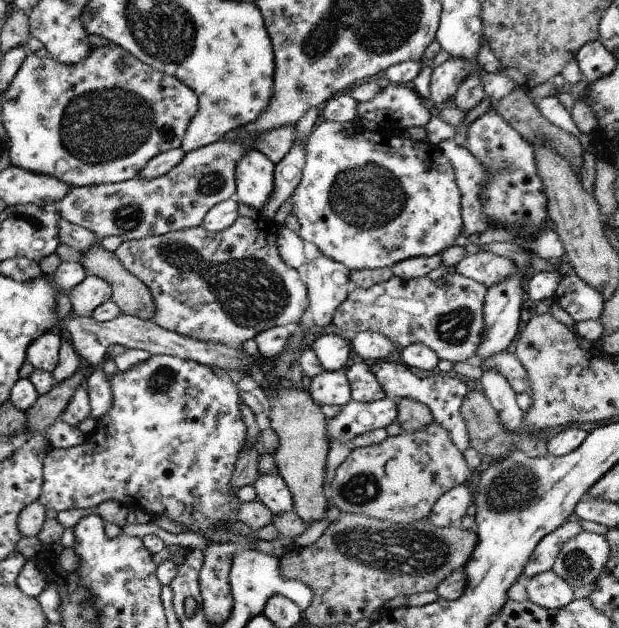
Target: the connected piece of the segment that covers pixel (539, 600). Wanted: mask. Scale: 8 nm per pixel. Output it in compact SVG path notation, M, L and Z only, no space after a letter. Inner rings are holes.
M552 571L532 577L526 582L527 599L548 610L560 610L574 600L574 589Z

